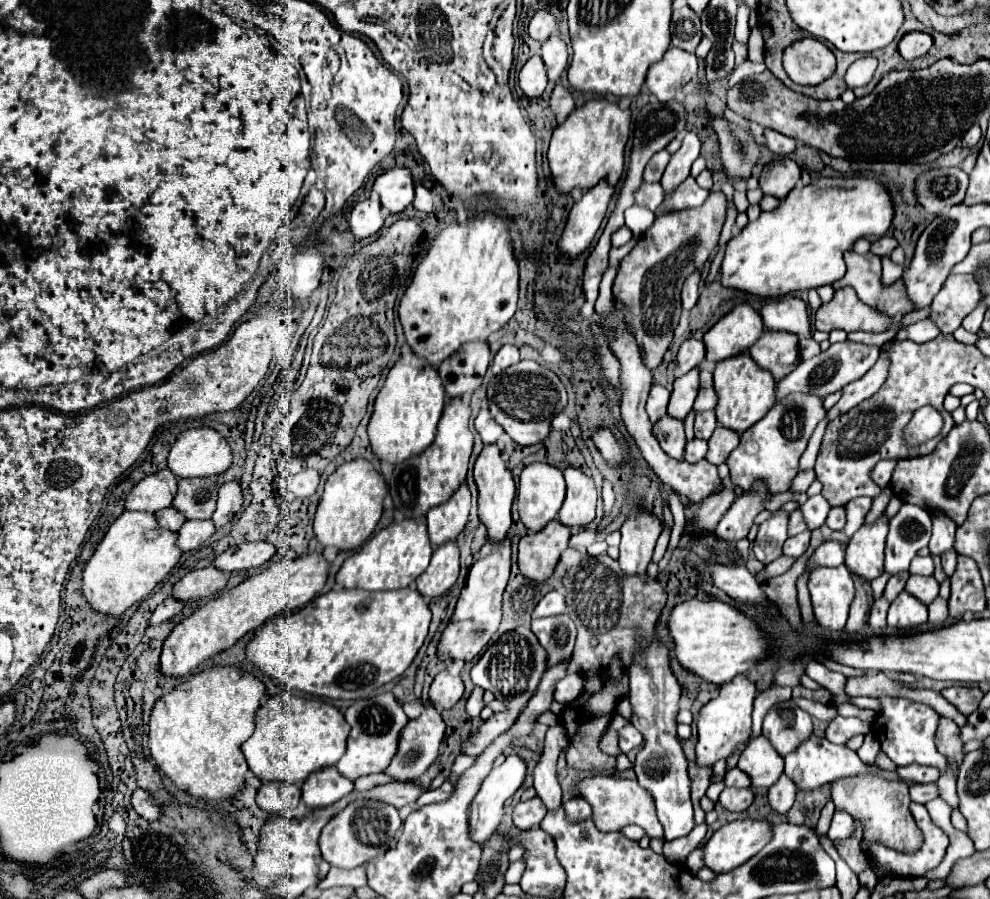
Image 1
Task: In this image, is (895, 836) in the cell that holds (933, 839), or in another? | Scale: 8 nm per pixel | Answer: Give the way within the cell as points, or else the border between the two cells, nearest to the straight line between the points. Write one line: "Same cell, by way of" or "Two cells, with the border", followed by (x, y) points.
Two cells, with the border (863, 841), (887, 846), (889, 849), (897, 850), (897, 853), (911, 854), (920, 850), (924, 843), (924, 837), (909, 809), (911, 801)

